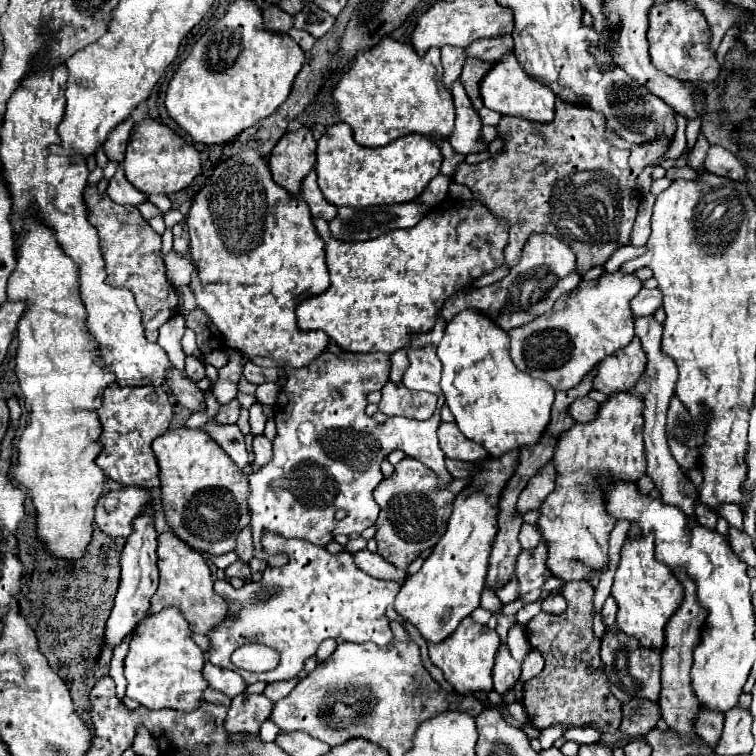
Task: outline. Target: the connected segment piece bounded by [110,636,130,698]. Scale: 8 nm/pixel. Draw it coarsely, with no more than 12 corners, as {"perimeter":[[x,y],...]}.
{"perimeter":[[130,636],[114,650],[110,676],[114,678],[116,695],[126,695],[124,656]]}

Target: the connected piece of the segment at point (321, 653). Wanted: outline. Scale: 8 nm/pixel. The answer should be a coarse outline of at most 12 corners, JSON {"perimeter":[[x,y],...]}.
{"perimeter":[[334,640],[322,642],[316,662],[322,664],[334,650]]}

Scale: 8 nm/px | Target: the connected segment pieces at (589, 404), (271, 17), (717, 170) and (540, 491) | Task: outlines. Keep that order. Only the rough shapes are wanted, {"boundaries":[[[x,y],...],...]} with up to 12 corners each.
{"boundaries":[[[576,398],[566,414],[576,422],[592,420],[598,402]],[[266,6],[266,28],[272,32],[288,32],[294,18],[278,6]],[[710,146],[704,168],[732,180],[748,170],[740,158],[722,146]],[[550,462],[522,490],[516,514],[538,510],[554,492]]]}

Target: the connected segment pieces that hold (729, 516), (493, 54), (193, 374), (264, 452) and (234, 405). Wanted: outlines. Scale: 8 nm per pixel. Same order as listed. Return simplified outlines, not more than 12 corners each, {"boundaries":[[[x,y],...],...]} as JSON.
{"boundaries":[[[722,504],[718,516],[744,530],[743,514],[736,504]],[[512,36],[480,38],[466,58],[494,62],[512,52]],[[186,358],[186,374],[192,380],[204,378],[204,362]],[[254,436],[254,464],[264,466],[272,458],[272,442]],[[238,398],[220,406],[216,420],[234,424],[240,414]]]}

